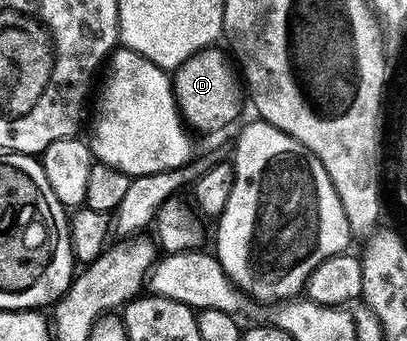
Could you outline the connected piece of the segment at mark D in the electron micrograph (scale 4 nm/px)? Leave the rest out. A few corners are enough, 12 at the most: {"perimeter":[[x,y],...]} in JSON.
{"perimeter":[[216,47],[173,76],[191,130],[218,133],[242,113],[244,89]]}

